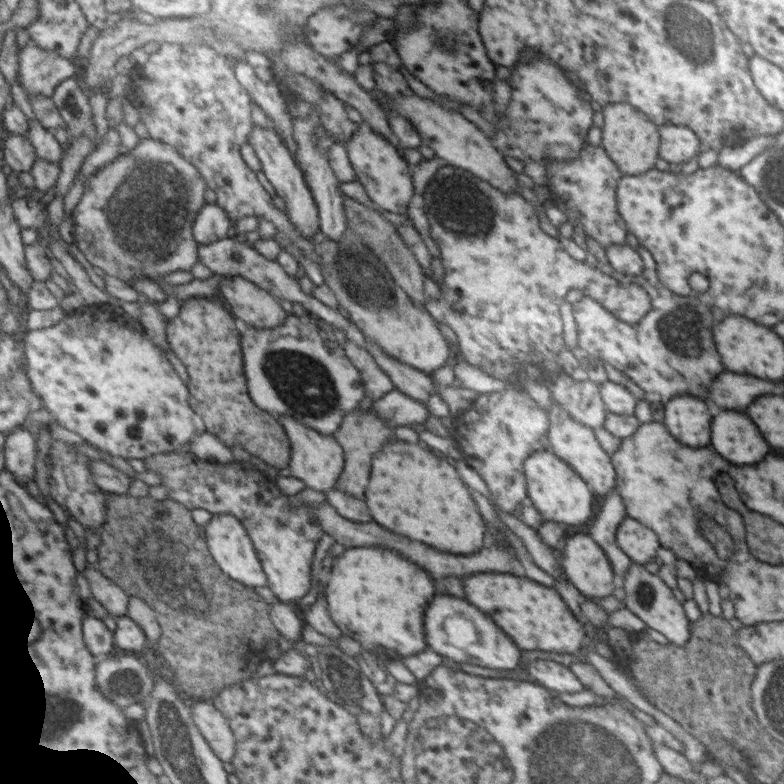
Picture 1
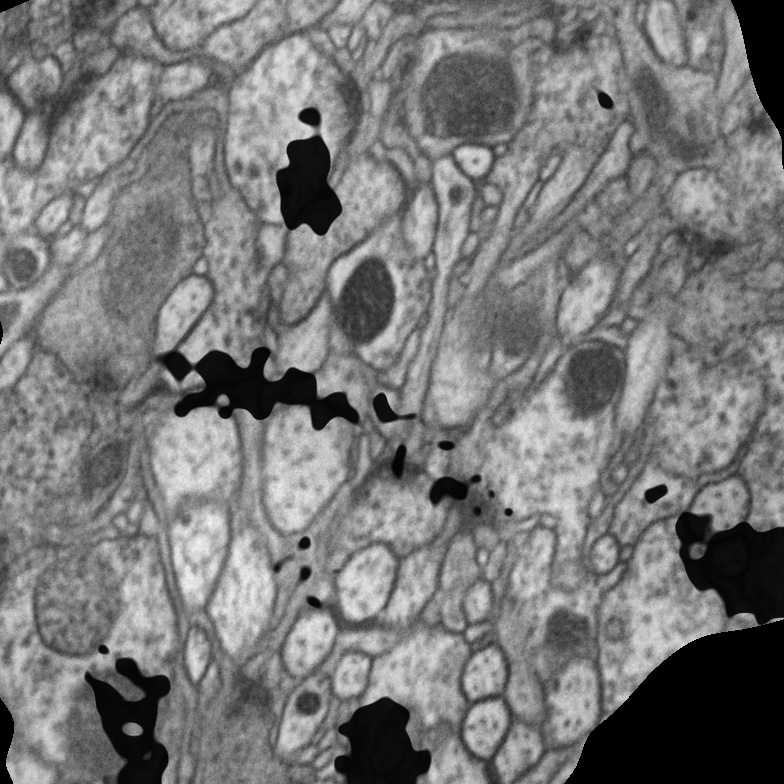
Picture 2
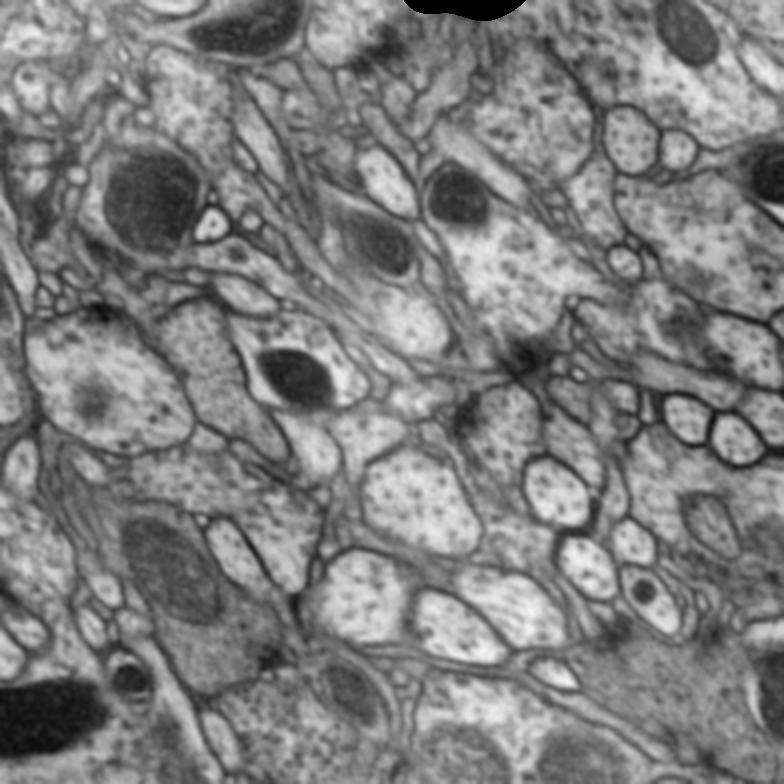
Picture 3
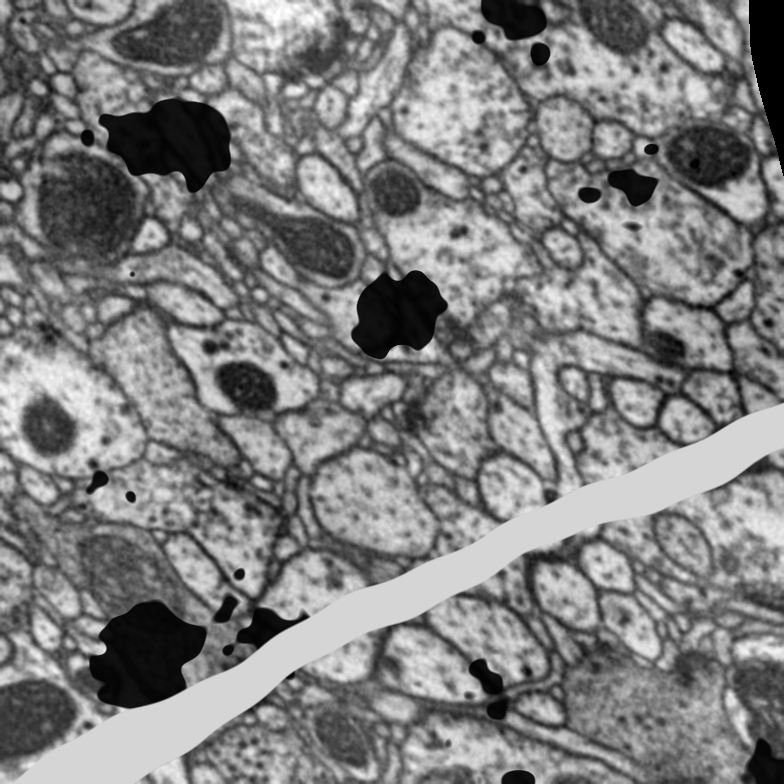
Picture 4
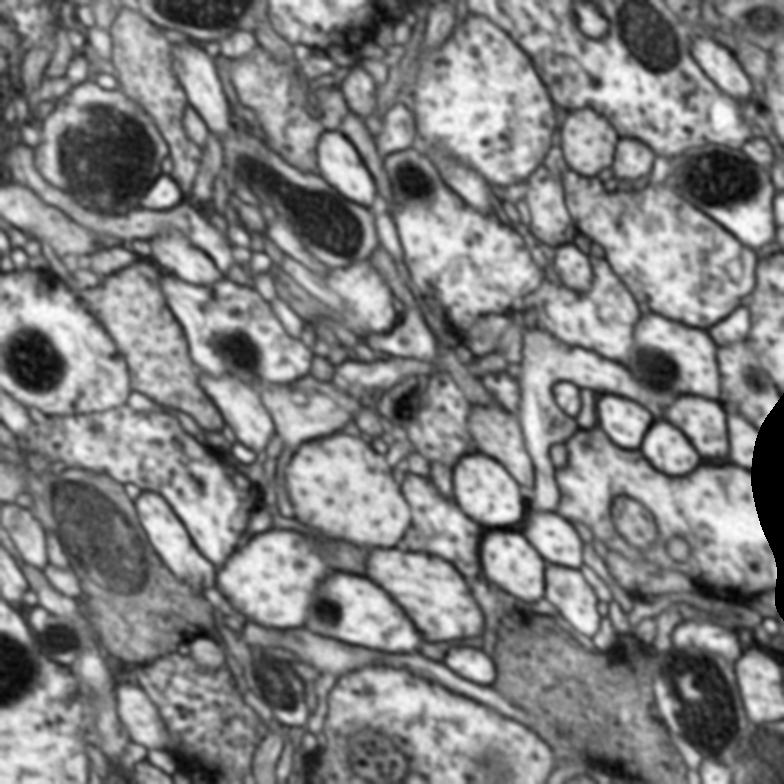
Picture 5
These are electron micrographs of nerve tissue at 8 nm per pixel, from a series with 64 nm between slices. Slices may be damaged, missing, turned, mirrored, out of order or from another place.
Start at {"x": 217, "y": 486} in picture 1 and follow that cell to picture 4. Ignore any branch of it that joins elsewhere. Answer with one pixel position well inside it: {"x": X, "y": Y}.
{"x": 240, "y": 531}

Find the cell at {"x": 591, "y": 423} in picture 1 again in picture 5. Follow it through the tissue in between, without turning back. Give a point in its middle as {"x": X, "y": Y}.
{"x": 504, "y": 390}

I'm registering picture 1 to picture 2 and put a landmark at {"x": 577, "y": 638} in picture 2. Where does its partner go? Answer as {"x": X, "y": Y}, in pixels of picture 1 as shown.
{"x": 691, "y": 320}

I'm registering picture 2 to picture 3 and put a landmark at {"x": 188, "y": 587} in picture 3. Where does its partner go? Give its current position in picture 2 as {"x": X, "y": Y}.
{"x": 132, "y": 282}

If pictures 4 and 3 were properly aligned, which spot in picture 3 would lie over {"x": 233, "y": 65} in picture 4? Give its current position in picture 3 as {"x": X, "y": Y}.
{"x": 304, "y": 58}

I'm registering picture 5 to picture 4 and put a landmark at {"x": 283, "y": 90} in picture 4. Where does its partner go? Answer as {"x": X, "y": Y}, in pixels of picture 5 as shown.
{"x": 313, "y": 64}

